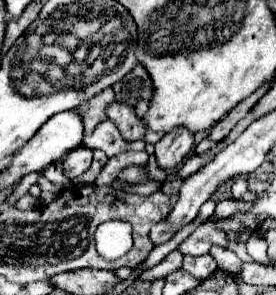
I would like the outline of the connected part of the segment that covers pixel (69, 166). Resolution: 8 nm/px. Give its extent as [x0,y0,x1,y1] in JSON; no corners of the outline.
[62,147,92,181]

